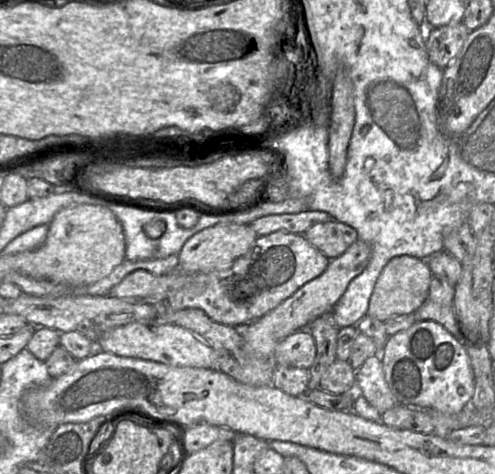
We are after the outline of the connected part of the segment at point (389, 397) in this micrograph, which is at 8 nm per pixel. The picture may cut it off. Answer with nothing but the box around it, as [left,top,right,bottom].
[356,354,400,414]

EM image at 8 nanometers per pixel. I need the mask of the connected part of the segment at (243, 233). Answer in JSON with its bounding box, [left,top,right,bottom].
[178,223,258,273]

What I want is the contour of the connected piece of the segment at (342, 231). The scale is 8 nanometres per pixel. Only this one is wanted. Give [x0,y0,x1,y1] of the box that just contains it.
[302,221,358,260]

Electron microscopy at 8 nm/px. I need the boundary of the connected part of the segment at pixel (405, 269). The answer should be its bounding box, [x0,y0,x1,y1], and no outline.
[367,255,432,322]

